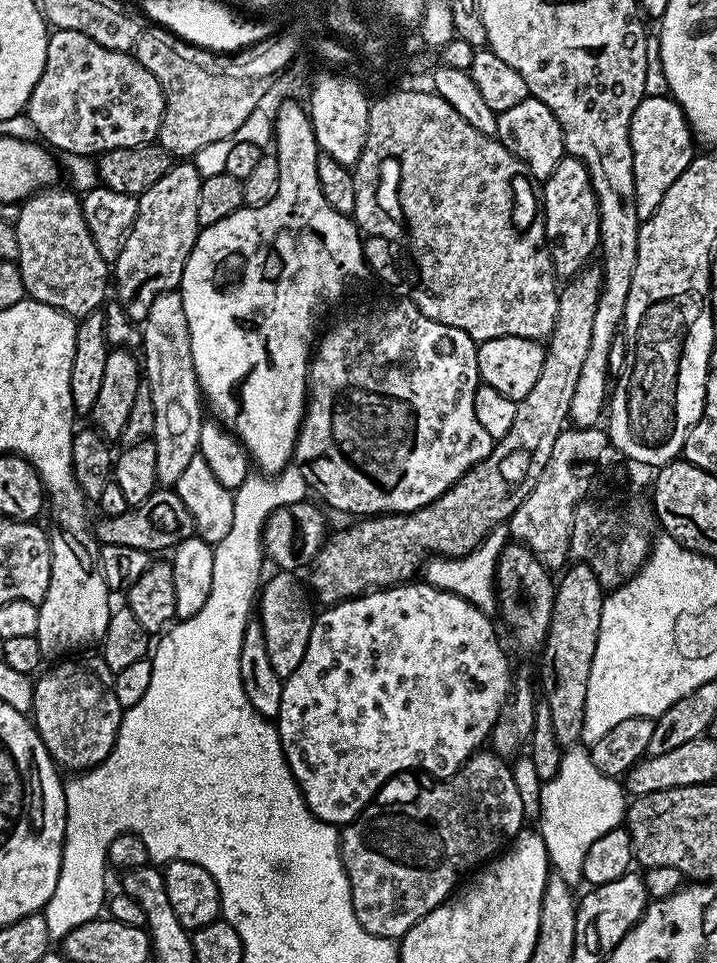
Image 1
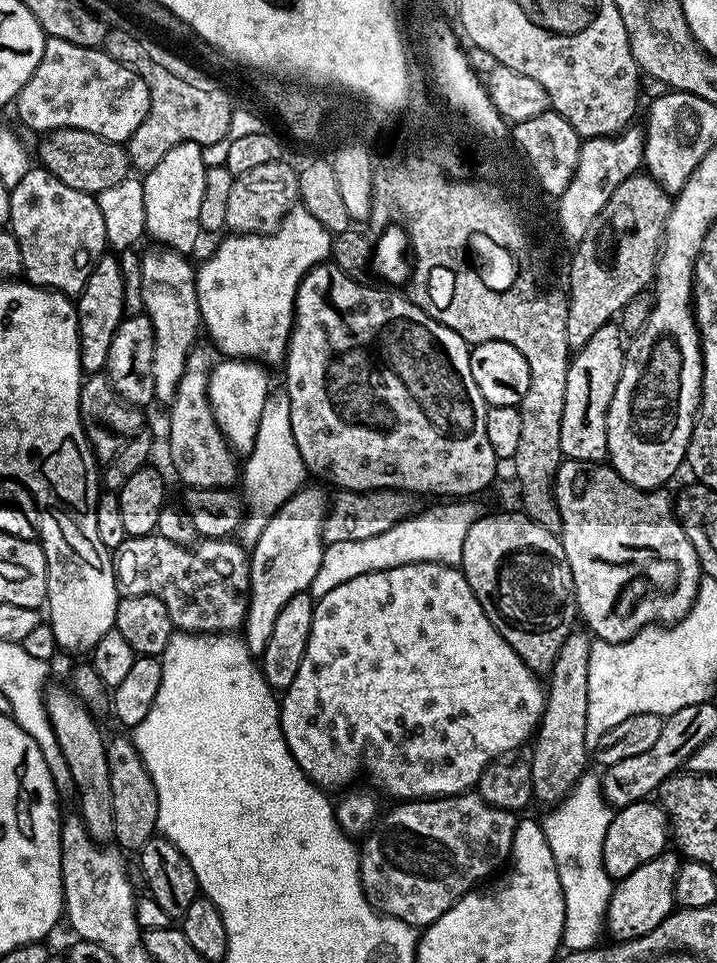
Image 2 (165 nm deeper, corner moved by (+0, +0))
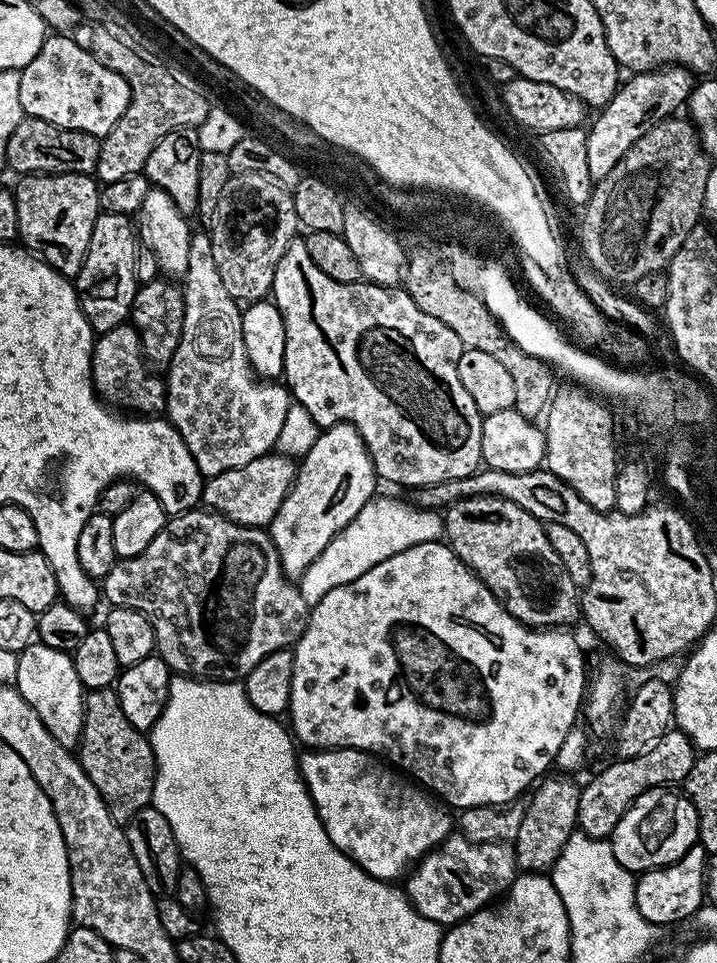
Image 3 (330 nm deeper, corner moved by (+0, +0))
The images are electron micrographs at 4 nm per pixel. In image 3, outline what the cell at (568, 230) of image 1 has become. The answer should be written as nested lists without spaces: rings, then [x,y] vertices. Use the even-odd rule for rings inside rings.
[[[679,66],[653,68],[650,72],[638,72],[629,75],[617,88],[614,98],[599,109],[592,128],[587,129],[586,159],[590,165],[590,178],[594,182],[606,178],[618,162],[646,134],[646,130],[654,127],[658,121],[669,119],[675,108],[683,109],[688,102],[688,96],[694,87],[693,73]]]

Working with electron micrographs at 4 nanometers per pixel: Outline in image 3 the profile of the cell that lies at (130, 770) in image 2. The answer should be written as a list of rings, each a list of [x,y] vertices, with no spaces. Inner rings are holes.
[[[115,687],[93,688],[85,695],[84,725],[78,745],[78,759],[90,782],[98,786],[98,794],[102,794],[114,822],[121,826],[127,825],[128,820],[134,818],[134,814],[138,814],[138,810],[153,803],[156,790],[156,755],[152,753],[152,742],[145,733],[130,726],[130,718],[122,714]]]

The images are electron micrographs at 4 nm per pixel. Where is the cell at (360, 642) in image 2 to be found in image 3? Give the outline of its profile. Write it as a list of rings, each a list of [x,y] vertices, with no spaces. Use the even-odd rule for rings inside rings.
[[[435,540],[434,542],[426,542],[422,546],[410,546],[406,550],[402,550],[402,554],[394,554],[394,558],[386,558],[386,562],[378,562],[378,566],[366,570],[366,574],[362,574],[362,578],[354,578],[354,582],[343,584],[334,590],[330,590],[330,594],[326,594],[322,598],[322,602],[318,602],[311,609],[306,630],[301,634],[300,639],[297,640],[294,645],[292,689],[290,690],[289,704],[286,711],[288,716],[292,715],[290,731],[293,737],[295,737],[301,745],[304,743],[303,747],[308,750],[319,750],[321,748],[357,748],[360,752],[373,753],[377,757],[391,762],[401,773],[407,774],[415,783],[423,786],[429,793],[439,797],[445,805],[451,806],[456,810],[463,810],[465,808],[487,808],[498,804],[510,804],[519,801],[521,799],[520,795],[522,795],[524,791],[527,793],[529,789],[553,767],[558,750],[562,746],[562,742],[566,742],[566,734],[570,734],[570,730],[577,727],[578,717],[581,715],[582,705],[586,700],[584,652],[580,649],[579,642],[568,632],[571,631],[537,630],[529,628],[528,625],[522,623],[521,620],[515,620],[514,617],[506,611],[503,603],[496,599],[492,591],[453,554],[447,543]]]

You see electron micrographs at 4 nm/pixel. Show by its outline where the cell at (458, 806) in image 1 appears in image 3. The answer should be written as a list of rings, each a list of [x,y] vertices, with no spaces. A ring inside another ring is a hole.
[[[453,834],[426,853],[411,869],[407,877],[406,898],[418,910],[418,914],[430,918],[435,924],[451,926],[491,905],[492,896],[507,893],[517,875],[516,850],[511,843],[479,844],[470,842],[470,838],[465,836]]]

